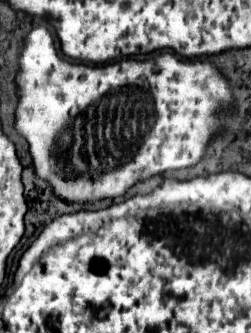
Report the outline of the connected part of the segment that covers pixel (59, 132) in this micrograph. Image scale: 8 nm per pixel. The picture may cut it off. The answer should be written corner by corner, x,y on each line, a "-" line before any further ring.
44,26
34,28
26,36
24,46
20,48
20,72
16,76
16,84
18,84
18,94
20,94
20,104
16,108
16,130
30,144
30,154
34,160
36,174
40,178
44,178
46,182
50,182
54,188
54,194
66,202
92,202
92,200
102,200
102,198
116,198
116,196
122,196
130,186
134,186
140,180
148,180
150,176
162,174
166,170
178,170
178,168
194,166
196,162
200,162
204,158
210,138
220,130
220,114
218,114
220,106
232,102
232,90
230,90
228,80
220,72
216,72
216,68
206,60
178,60
174,54
162,52
154,60
128,58
122,62
112,62
112,64
102,64
102,66
76,64
76,62
62,60
58,56
58,52
54,48
54,40

